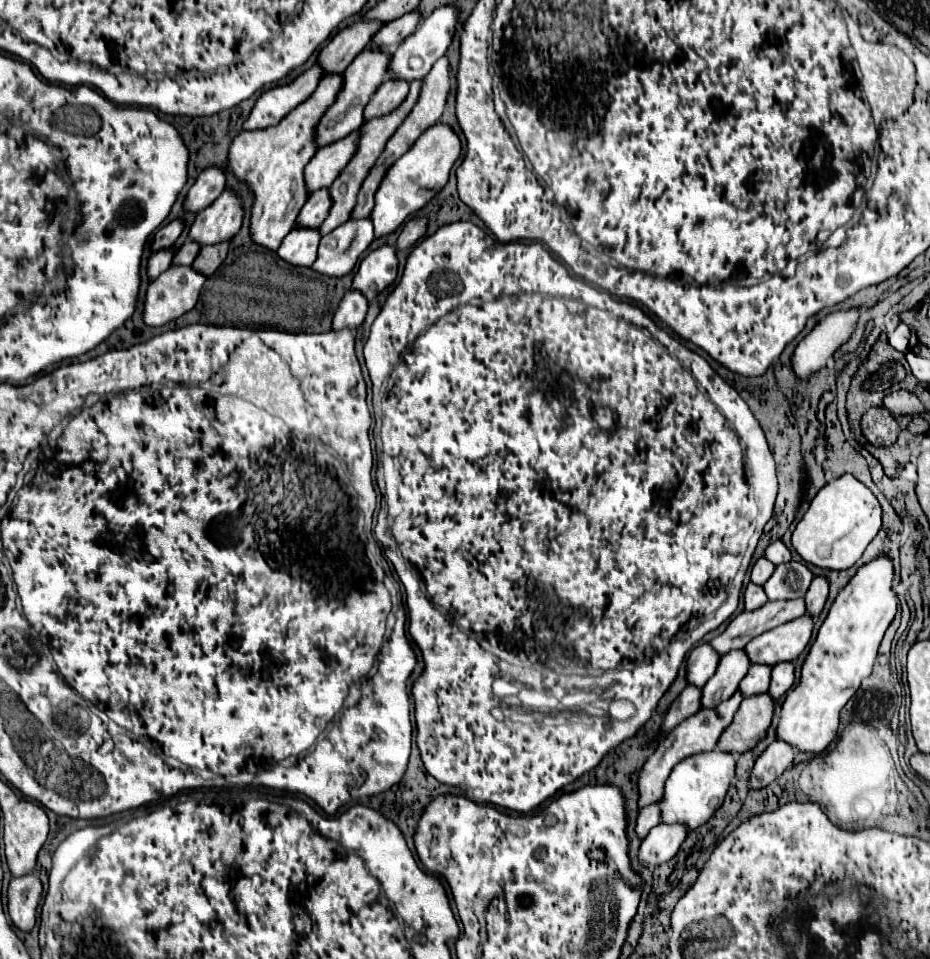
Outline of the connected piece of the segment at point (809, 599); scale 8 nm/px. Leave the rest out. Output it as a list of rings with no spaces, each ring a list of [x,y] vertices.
[[[823,576],[813,578],[813,582],[811,582],[811,586],[809,586],[807,594],[805,594],[805,606],[807,606],[805,614],[807,616],[815,618],[815,616],[821,614],[821,610],[825,606],[825,600],[827,600],[827,592],[829,592],[827,580]]]

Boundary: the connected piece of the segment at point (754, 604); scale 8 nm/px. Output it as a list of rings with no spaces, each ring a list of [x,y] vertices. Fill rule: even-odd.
[[[749,584],[749,586],[745,588],[743,598],[745,598],[745,610],[747,610],[747,612],[749,612],[749,610],[757,610],[757,608],[761,608],[761,606],[767,602],[767,596],[765,596],[763,588],[757,586],[757,584]]]

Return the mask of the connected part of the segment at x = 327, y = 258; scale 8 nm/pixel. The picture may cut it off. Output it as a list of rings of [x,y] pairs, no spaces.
[[[369,218],[349,220],[321,238],[319,256],[311,266],[315,272],[331,278],[341,278],[353,270],[357,258],[373,242],[373,224]]]

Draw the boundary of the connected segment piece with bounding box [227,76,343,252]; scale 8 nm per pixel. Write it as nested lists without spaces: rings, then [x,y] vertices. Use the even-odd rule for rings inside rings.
[[[325,76],[315,92],[291,110],[277,126],[259,130],[259,132],[241,132],[229,146],[227,156],[227,170],[253,194],[251,206],[251,220],[249,220],[249,234],[251,240],[267,250],[277,250],[283,238],[293,230],[295,216],[299,208],[303,208],[307,200],[305,184],[303,184],[303,168],[315,154],[315,124],[323,114],[323,108],[331,104],[335,92],[339,92],[339,84],[343,82],[341,76]]]

